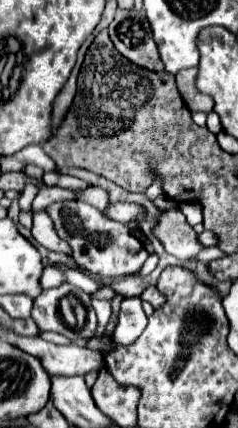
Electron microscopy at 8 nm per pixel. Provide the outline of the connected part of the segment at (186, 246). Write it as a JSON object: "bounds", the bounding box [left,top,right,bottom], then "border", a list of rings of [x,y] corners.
{"bounds":[155,209,203,259],"border":[[[167,209],[159,217],[159,225],[155,227],[155,235],[165,245],[165,251],[179,257],[179,259],[193,259],[203,249],[201,241],[197,239],[197,233],[185,221],[185,215],[179,209]]]}

